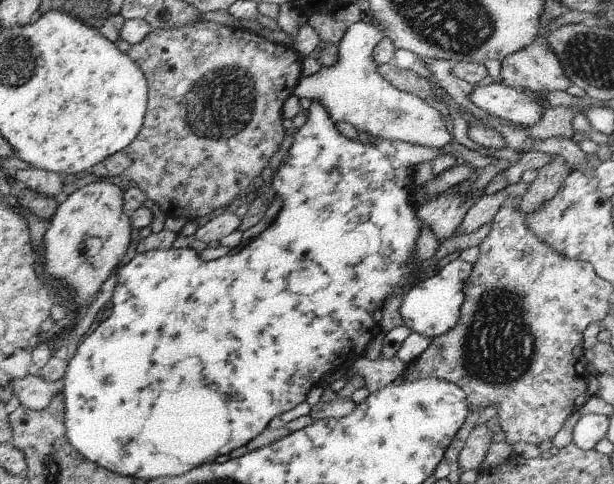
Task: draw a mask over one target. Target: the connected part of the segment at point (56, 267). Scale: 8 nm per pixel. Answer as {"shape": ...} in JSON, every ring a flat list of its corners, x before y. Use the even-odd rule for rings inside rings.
{"shape":[[109,180,91,183,65,197,60,202,53,218,49,220,49,229,46,230,42,241,42,245,45,246,44,271,59,282,67,284,68,290,73,292,72,300,75,304,75,312,89,306,97,298,97,294,107,278,113,273,117,274,117,270,123,266,119,262,129,248,132,230,132,222,122,208,123,192,124,190]]}

